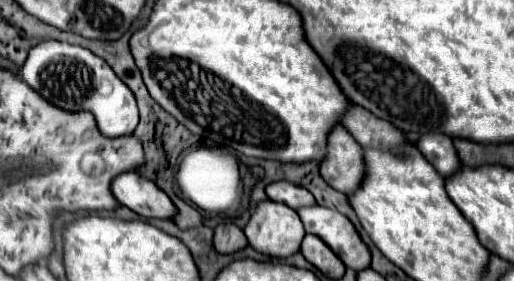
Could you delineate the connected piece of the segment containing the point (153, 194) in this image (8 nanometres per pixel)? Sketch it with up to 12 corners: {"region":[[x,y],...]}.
{"region":[[137,172],[111,182],[119,204],[145,218],[173,218],[175,206]]}

